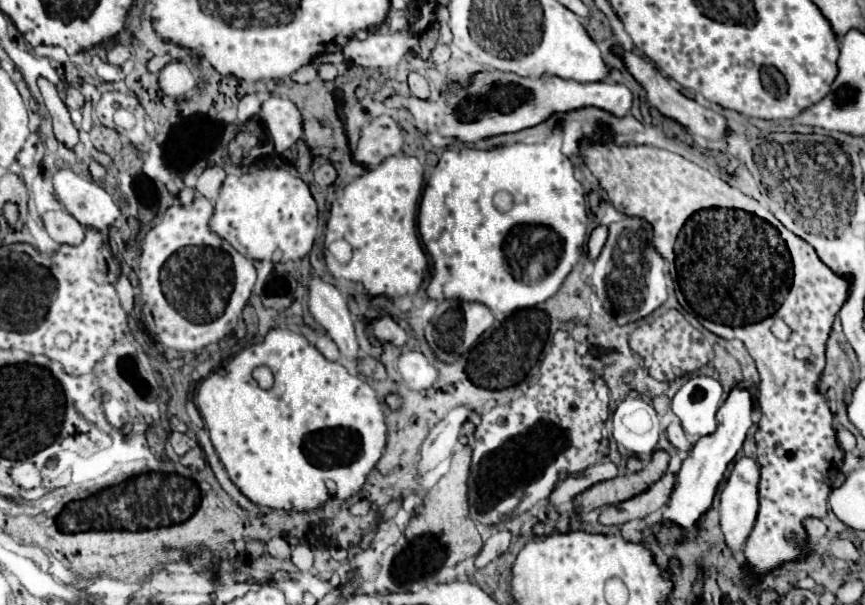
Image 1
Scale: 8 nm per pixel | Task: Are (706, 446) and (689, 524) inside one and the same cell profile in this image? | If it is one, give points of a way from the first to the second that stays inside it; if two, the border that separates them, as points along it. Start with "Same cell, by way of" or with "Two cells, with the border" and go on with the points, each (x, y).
Same cell, by way of (684, 500)

